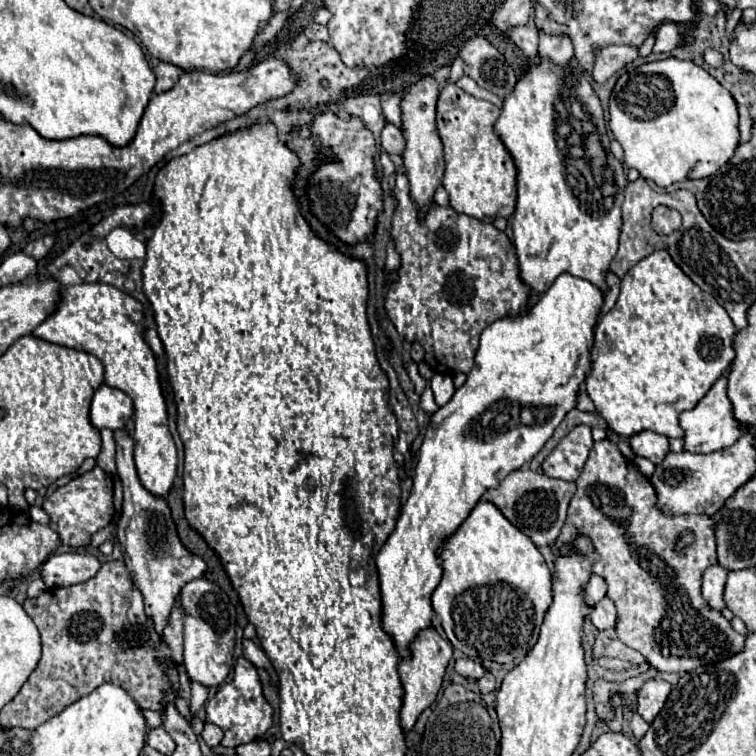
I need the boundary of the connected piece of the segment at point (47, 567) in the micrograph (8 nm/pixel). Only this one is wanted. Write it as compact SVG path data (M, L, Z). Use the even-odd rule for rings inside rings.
M86 550L64 552L48 558L48 562L42 566L40 576L48 588L62 588L94 578L100 566L100 560Z

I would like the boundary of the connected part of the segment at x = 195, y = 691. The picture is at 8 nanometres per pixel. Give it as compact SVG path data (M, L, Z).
M192 682L192 698L190 698L192 718L196 718L198 710L206 704L206 700L208 700L208 690L204 690L204 686L196 686L196 682Z

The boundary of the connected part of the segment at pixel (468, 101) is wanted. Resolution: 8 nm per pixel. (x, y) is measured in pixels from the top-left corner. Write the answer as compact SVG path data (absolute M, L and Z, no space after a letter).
M446 84L438 98L436 128L444 144L446 172L442 186L450 196L450 206L458 214L472 216L480 222L494 218L510 218L516 204L516 168L502 140L494 134L494 122L500 110L486 100L480 100L456 84Z

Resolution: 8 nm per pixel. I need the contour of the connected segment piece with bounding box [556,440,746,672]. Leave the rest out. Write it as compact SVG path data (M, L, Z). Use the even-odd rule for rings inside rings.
M594 442L582 474L576 480L576 494L568 508L568 522L558 536L560 540L556 542L556 548L564 554L570 550L572 540L576 540L578 536L588 536L592 540L598 558L590 564L590 572L604 578L608 586L606 596L614 602L618 610L616 634L626 646L638 650L658 672L692 672L698 666L728 660L744 650L746 636L738 634L722 616L722 612L712 610L700 594L700 578L704 568L716 564L716 542L710 524L710 516L704 514L664 514L658 506L654 486L644 474L640 474L636 464L624 458L614 442ZM684 534L694 534L694 542L686 544L680 552L676 552L678 540ZM666 616L670 616L670 626L668 622L662 622Z

